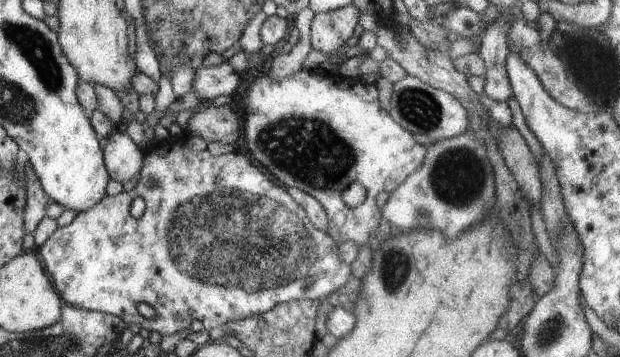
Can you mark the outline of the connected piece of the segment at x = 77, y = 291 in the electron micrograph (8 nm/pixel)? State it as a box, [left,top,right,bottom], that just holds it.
[37,137,352,336]

